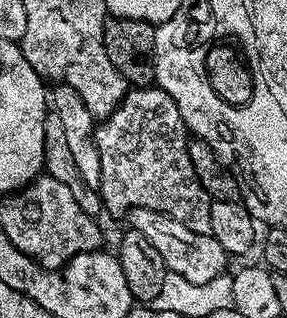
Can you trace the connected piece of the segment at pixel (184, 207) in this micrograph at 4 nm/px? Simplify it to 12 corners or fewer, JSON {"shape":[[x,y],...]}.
{"shape":[[131,87],[95,130],[110,212],[210,235],[176,102]]}

